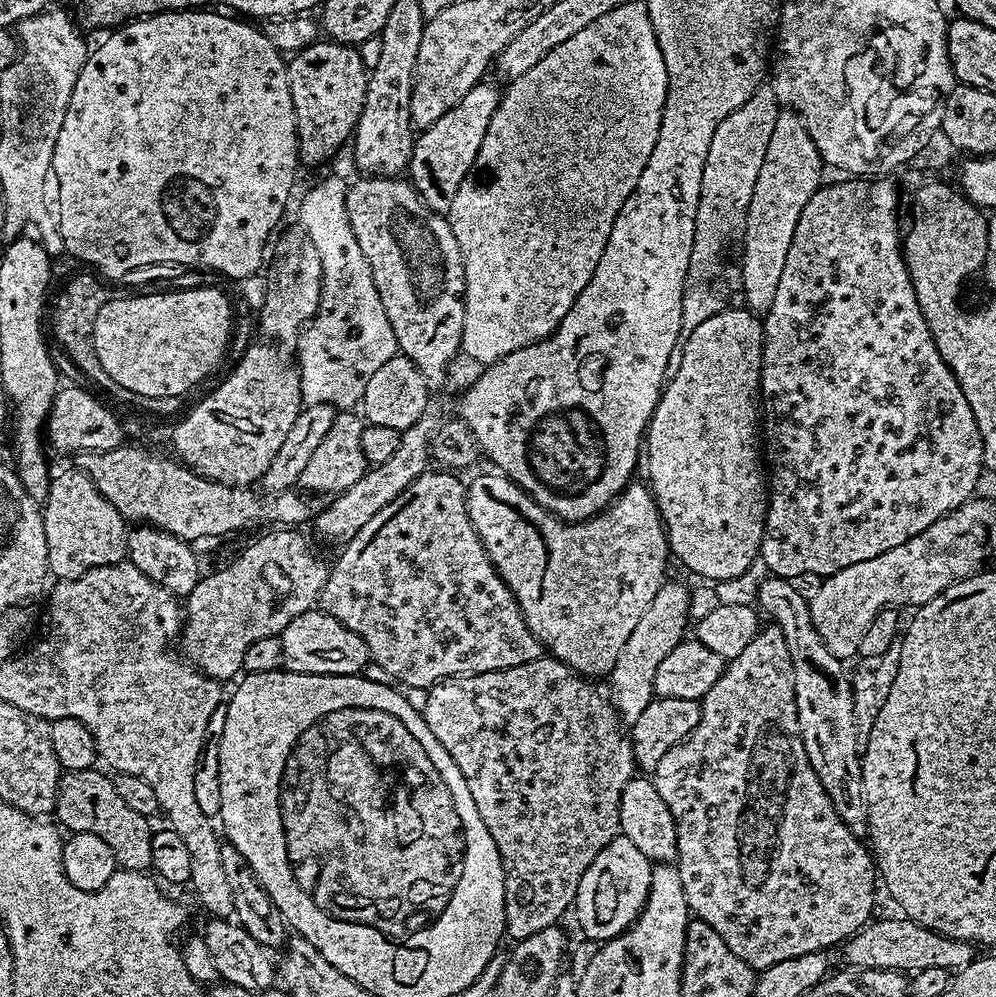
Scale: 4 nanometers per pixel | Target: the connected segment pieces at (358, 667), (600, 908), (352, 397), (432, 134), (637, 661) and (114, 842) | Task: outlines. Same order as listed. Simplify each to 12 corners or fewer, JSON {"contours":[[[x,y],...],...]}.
{"contours":[[[313,606],[279,634],[280,664],[355,676],[368,647]],[[624,835],[587,867],[574,913],[585,937],[636,920],[654,864]],[[345,181],[299,220],[318,246],[319,308],[298,341],[304,404],[355,409],[399,351]],[[473,86],[413,139],[406,176],[446,214],[502,92]],[[666,582],[610,673],[631,726],[656,696],[658,666],[685,639],[692,600]],[[99,767],[65,771],[55,819],[98,834],[129,872],[152,867],[149,817]]]}

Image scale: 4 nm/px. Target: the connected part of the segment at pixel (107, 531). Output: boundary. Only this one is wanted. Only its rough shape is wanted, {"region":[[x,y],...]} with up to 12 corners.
{"region":[[86,473],[42,501],[48,571],[73,580],[127,557],[126,521]]}

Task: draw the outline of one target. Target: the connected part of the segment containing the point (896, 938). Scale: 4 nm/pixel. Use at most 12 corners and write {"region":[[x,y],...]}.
{"region":[[911,918],[873,919],[845,965],[915,974],[970,966],[973,945]]}

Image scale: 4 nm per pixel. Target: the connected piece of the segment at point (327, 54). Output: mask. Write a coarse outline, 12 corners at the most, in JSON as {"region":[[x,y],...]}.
{"region":[[325,39],[287,61],[301,161],[349,143],[368,72]]}

